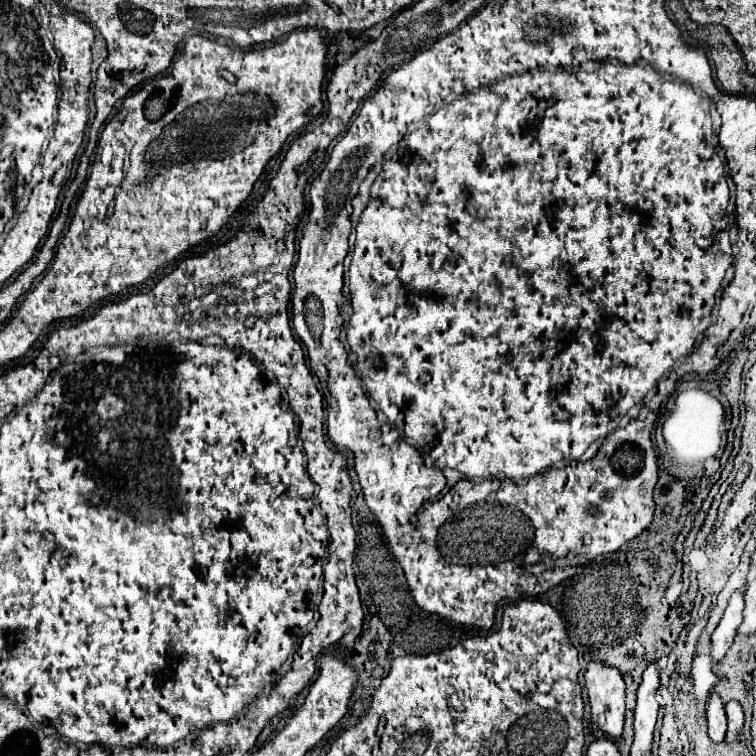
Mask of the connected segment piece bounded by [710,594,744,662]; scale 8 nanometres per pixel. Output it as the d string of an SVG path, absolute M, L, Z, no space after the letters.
M732 594L730 604L728 604L720 624L716 626L716 630L710 636L710 640L712 640L712 648L710 648L712 662L720 662L724 658L726 650L732 646L732 640L736 636L736 626L740 626L742 610L744 610L744 594Z

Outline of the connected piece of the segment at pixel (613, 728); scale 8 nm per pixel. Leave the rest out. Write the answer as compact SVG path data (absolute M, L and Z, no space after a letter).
M590 662L584 676L588 688L588 700L592 706L592 722L606 736L618 738L624 726L624 680L612 666Z

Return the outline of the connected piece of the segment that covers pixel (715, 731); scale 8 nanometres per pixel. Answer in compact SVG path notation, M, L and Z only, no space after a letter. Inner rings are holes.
M714 692L708 702L708 734L712 742L722 742L726 736L726 712L722 698Z

